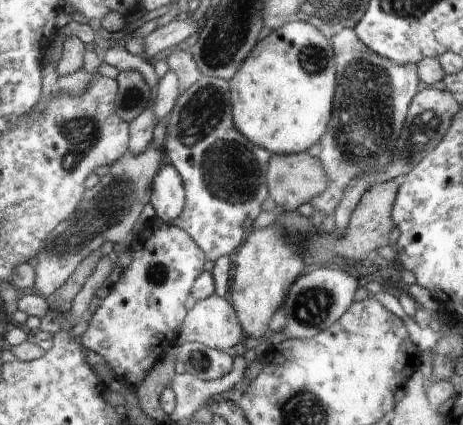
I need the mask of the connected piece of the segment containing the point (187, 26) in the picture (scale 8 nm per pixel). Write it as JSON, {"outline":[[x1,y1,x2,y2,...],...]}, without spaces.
{"outline":[[176,19,156,28,144,38,145,56,153,58,168,47,181,47,185,39,200,29,201,22,198,23,194,19,193,22]]}

